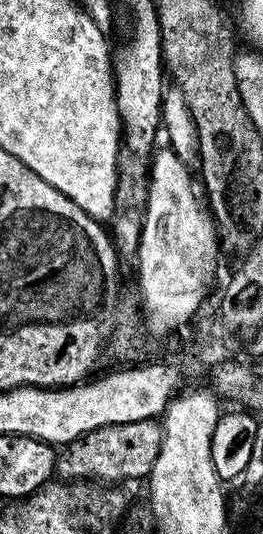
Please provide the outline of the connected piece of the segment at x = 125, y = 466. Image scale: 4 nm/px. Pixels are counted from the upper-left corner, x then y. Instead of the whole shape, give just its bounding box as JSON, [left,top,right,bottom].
[55,419,163,484]

